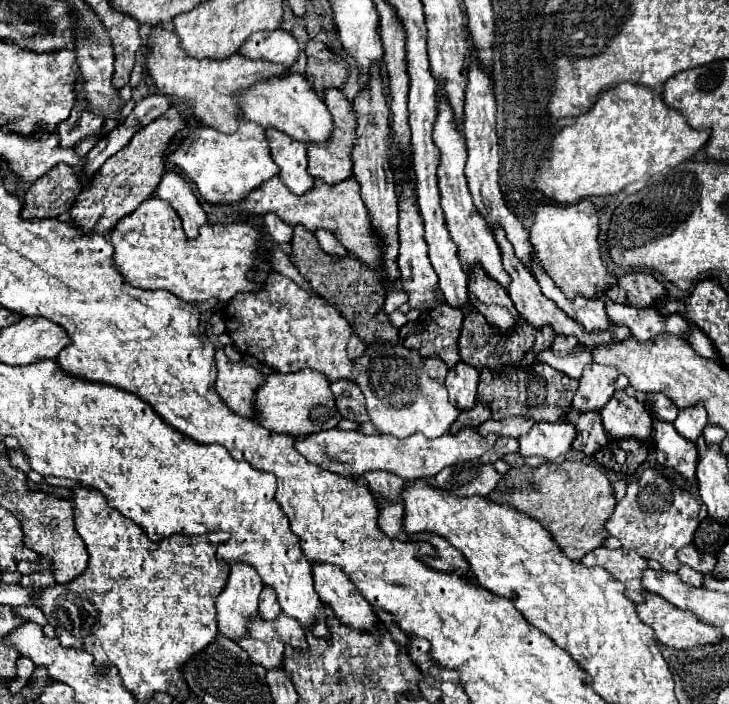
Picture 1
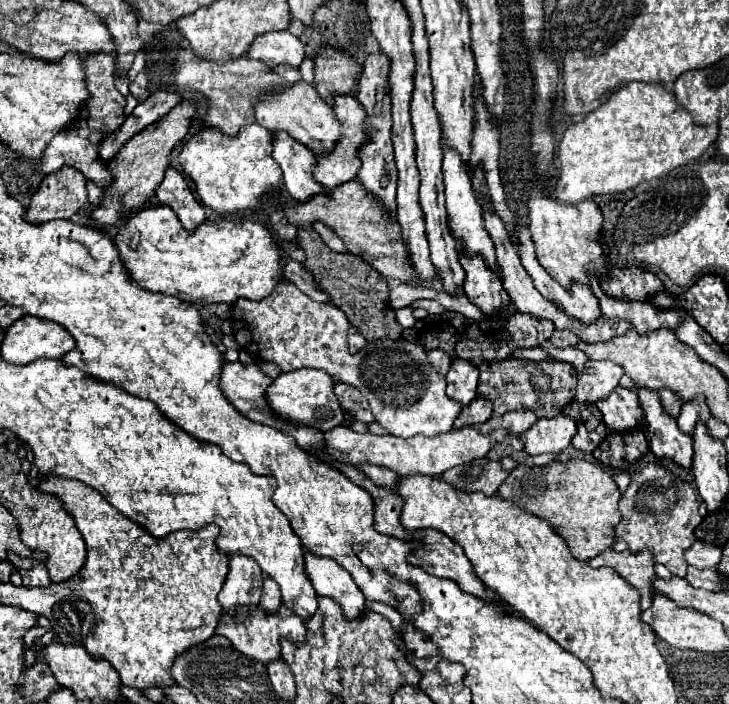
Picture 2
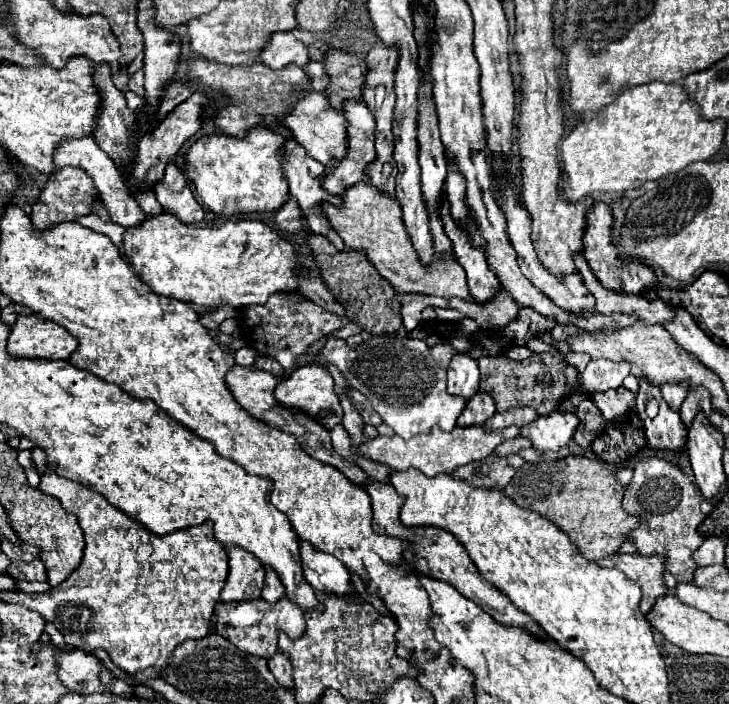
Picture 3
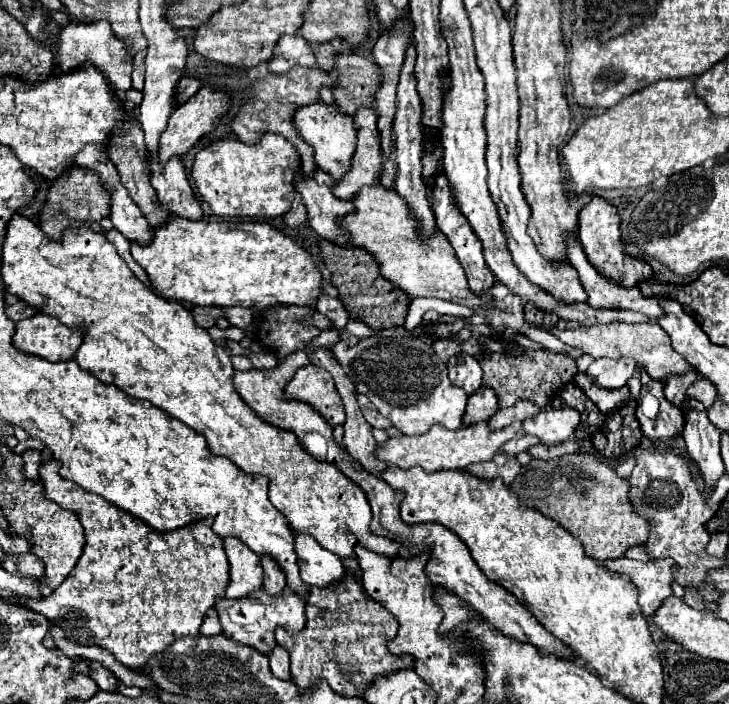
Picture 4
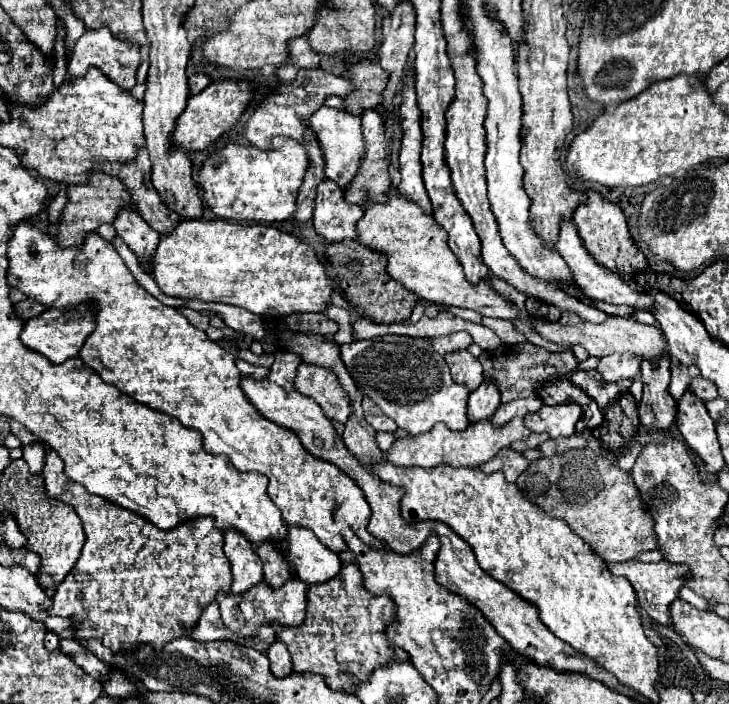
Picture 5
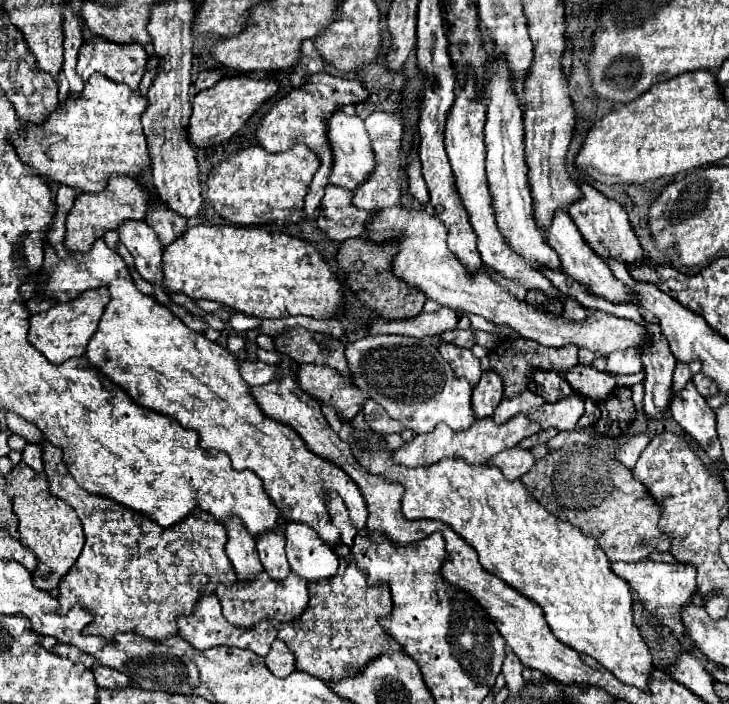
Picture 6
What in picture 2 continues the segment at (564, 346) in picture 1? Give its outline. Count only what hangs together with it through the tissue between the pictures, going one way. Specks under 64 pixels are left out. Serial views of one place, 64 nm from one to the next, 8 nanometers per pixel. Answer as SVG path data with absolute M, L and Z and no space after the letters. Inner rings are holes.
M554 330L554 334L550 336L550 342L556 346L556 348L568 348L568 346L574 346L580 338L570 332L570 330Z

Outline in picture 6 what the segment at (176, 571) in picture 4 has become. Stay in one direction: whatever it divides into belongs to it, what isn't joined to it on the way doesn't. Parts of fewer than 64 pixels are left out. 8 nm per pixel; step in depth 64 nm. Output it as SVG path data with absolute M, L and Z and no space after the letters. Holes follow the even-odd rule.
M42 442L40 448L44 472L50 482L50 492L76 510L86 534L82 554L78 556L70 572L62 578L58 596L60 614L66 614L66 610L76 602L82 602L88 610L94 612L94 622L86 628L86 634L98 634L106 640L112 640L112 636L118 632L136 632L152 640L164 640L176 634L176 616L188 614L188 610L192 610L200 596L212 594L216 584L220 582L226 582L230 586L236 582L236 572L232 570L232 564L228 562L228 556L224 552L224 546L228 542L226 526L214 520L208 512L196 508L194 514L184 518L184 522L178 522L172 528L162 528L146 514L138 514L110 498L86 492L68 472L60 448L52 446L50 442Z

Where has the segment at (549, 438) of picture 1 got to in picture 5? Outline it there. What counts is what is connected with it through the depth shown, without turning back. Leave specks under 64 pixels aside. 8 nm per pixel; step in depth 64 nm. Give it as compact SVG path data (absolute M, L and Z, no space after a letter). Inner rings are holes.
M574 402L558 406L542 406L538 412L524 418L532 432L548 432L550 438L572 436L576 432L576 422L582 416L582 408Z

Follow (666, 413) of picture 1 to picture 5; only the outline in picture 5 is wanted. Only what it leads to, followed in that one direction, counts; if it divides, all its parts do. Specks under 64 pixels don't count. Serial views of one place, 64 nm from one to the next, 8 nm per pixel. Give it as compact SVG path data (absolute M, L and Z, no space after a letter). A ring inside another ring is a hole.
M674 364L672 366L672 382L670 382L670 394L672 398L680 398L684 394L684 390L688 388L690 380L696 376L696 366L682 366L682 364Z

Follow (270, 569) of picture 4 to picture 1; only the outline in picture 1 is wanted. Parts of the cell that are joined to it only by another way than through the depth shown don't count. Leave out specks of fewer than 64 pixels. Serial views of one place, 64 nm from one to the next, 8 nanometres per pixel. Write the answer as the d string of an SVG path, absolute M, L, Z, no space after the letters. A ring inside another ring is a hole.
M264 586L262 594L260 594L260 608L258 608L260 618L264 620L274 620L280 614L280 604L276 600L276 594L270 586Z

